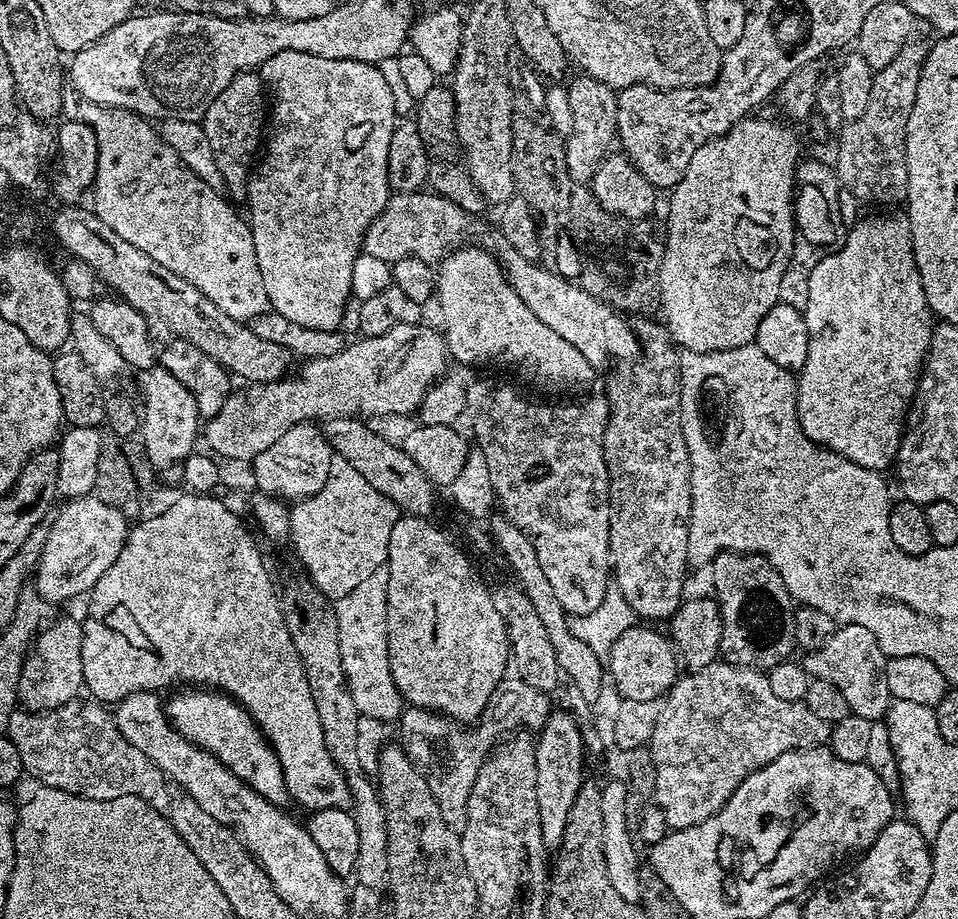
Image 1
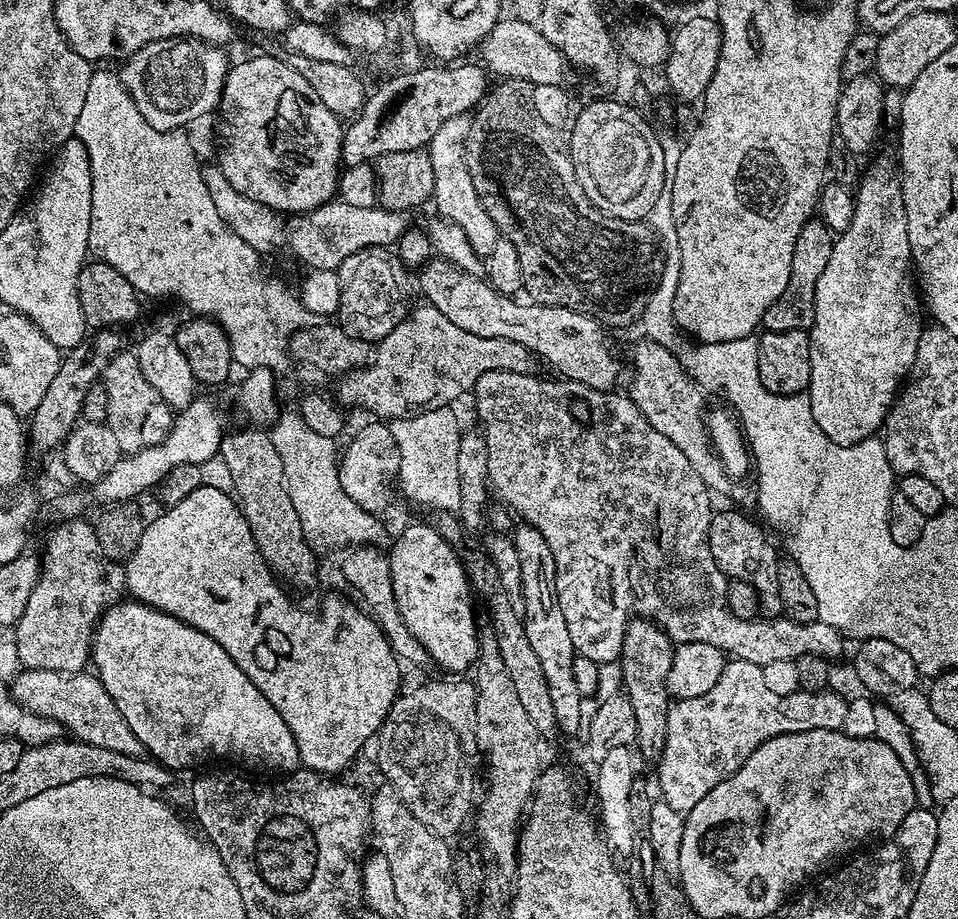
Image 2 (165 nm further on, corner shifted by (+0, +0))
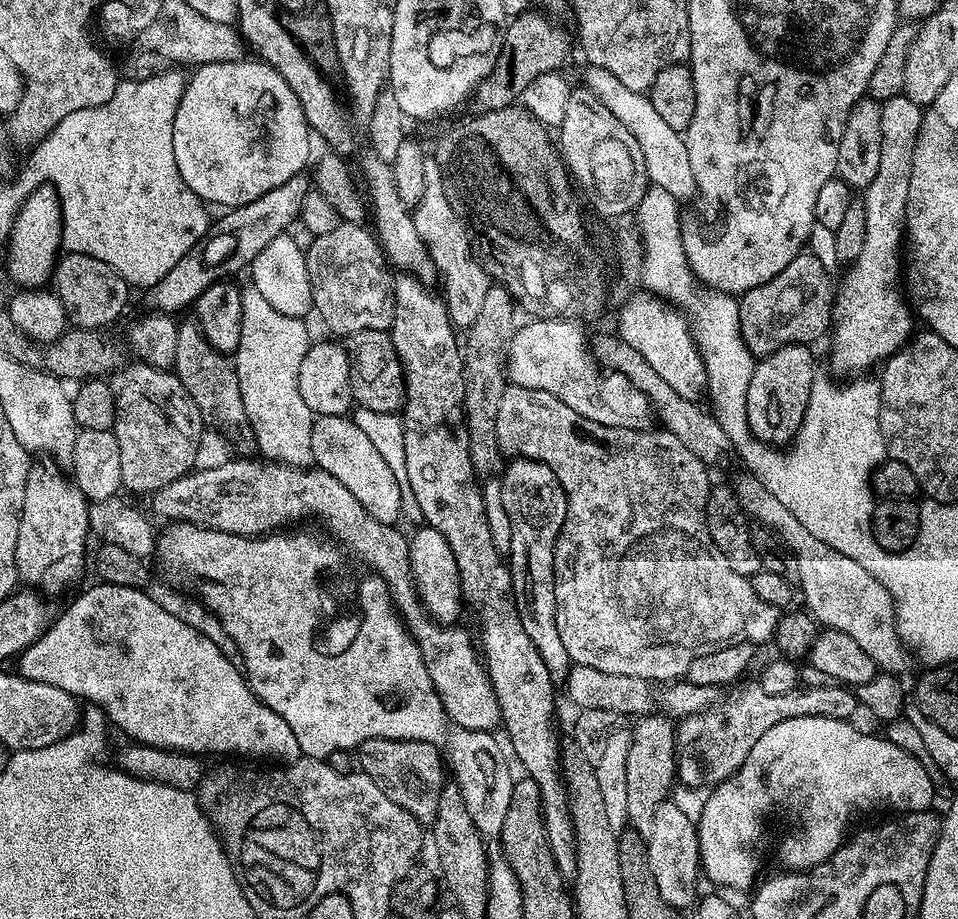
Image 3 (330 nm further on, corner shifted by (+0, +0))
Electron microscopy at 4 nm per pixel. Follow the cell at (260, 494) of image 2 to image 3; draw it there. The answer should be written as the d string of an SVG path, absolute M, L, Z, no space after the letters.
M195 322L181 323L177 327L177 336L178 354L174 371L186 386L190 398L194 398L194 406L198 406L205 425L220 432L241 457L255 457L258 449L254 430L248 421L246 406L242 406L242 390L238 386L238 374L233 361L225 353L214 350L210 342L206 342L199 324Z

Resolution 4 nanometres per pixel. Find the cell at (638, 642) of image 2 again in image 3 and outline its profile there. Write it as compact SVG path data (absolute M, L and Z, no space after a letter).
M663 714L641 716L633 724L636 725L631 725L630 728L632 734L630 754L626 754L627 827L647 838L658 806L662 806L662 802L669 799L678 780L676 775L677 725Z

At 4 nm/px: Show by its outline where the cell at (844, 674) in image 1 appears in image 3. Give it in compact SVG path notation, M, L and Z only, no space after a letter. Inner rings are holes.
M509 383L509 384L508 384L508 385L507 385L507 387L505 387L505 389L504 389L504 393L503 393L503 394L502 394L502 402L501 402L501 403L500 403L500 404L499 404L499 405L498 405L498 418L497 418L497 419L496 419L496 421L497 421L497 422L498 422L498 446L499 446L499 447L500 447L500 452L501 452L501 453L503 453L503 455L505 455L505 454L506 454L506 455L508 455L508 458L516 458L516 457L520 457L520 458L523 458L523 459L525 459L525 460L537 460L537 461L538 461L538 462L542 462L542 463L543 463L543 464L545 464L545 465L546 465L546 466L550 466L550 470L554 470L554 474L555 474L555 475L556 475L556 477L557 477L557 478L558 478L558 482L559 482L559 483L560 483L560 485L561 485L561 486L562 486L562 490L563 490L563 491L564 491L564 493L565 493L565 494L566 494L566 498L567 498L567 499L568 499L568 509L567 509L567 510L566 510L566 522L565 522L565 523L564 523L564 525L563 525L563 526L562 526L562 530L561 530L561 531L560 531L560 533L559 533L559 534L558 534L558 538L557 538L557 539L556 539L556 549L555 549L555 550L554 550L554 578L555 578L555 579L556 579L556 621L557 621L557 622L558 622L558 626L559 626L559 627L560 627L560 633L561 633L561 634L562 634L562 646L566 646L566 654L567 654L567 655L568 655L568 659L569 659L569 661L571 661L571 663L572 663L572 664L581 664L581 665L582 665L582 666L590 666L590 667L591 667L591 668L593 668L593 669L594 669L594 670L598 670L598 671L599 671L599 672L601 672L601 673L602 673L602 674L630 674L630 678L642 678L642 679L643 679L643 680L650 680L650 681L653 681L653 682L659 682L659 680L664 680L664 681L660 681L660 682L676 682L676 681L679 681L679 680L680 680L680 679L681 679L681 678L684 678L684 677L687 677L687 675L688 675L688 671L689 671L689 670L690 670L690 662L694 662L694 658L702 658L702 654L714 654L714 650L718 650L718 649L719 649L719 648L725 648L725 647L726 647L726 646L738 646L738 645L739 645L739 644L755 644L755 645L757 645L757 646L763 646L763 644L764 644L764 643L766 643L766 642L767 642L767 640L768 640L768 643L769 643L769 641L771 641L771 640L772 640L772 639L773 639L773 637L775 637L775 634L776 634L776 627L777 627L777 626L778 626L778 622L779 622L779 621L780 621L780 617L781 617L781 615L782 615L782 612L781 612L781 609L778 609L778 608L775 608L775 607L774 607L774 606L770 606L770 605L769 605L769 604L767 604L767 603L766 603L766 602L762 602L762 598L758 598L758 594L754 594L754 586L753 586L753 585L752 585L752 581L751 581L751 579L749 579L749 577L747 577L747 576L743 576L743 575L742 575L742 574L738 574L738 573L737 573L737 572L735 572L735 571L734 571L734 570L730 570L730 562L726 562L726 554L722 554L722 550L718 550L718 546L714 546L714 542L713 542L713 541L712 541L712 539L711 539L711 538L710 538L710 534L709 534L709 533L708 533L708 519L707 519L707 518L706 518L706 502L707 502L707 501L708 501L708 489L709 489L709 487L710 487L710 481L708 481L708 472L709 472L709 469L708 469L708 468L707 468L707 467L706 467L706 466L705 466L705 465L704 465L704 464L703 464L703 463L702 463L702 461L700 461L700 460L699 460L699 459L698 459L698 458L694 458L694 454L693 454L693 453L692 453L692 452L691 452L691 451L690 451L690 450L686 450L686 446L682 446L682 442L678 442L678 438L674 438L674 434L670 434L670 433L669 433L669 432L665 432L665 431L663 431L663 430L657 430L657 432L652 432L652 431L653 431L653 430L649 430L649 429L648 429L648 428L615 428L615 427L614 427L614 426L602 426L602 425L601 425L601 424L599 424L599 423L598 423L598 422L590 422L590 418L582 418L582 414L574 414L574 410L570 410L570 406L566 406L566 402L558 402L558 398L554 398L554 394L546 394L546 390L530 390L530 389L529 389L529 388L527 388L527 387L526 387L526 386L518 386L518 385L517 385L517 384L514 384L514 383ZM584 504L586 504L586 506L588 506L588 512L586 512L586 516L584 516L584 510L582 510L582 508L580 508L580 506L584 506ZM584 520L586 520L586 522L584 522Z

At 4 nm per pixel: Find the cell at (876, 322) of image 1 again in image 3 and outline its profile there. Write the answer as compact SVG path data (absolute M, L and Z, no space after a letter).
M903 94L883 101L880 109L882 159L878 162L878 174L874 174L874 182L863 189L862 199L866 210L866 236L862 250L858 256L847 265L848 273L838 280L834 292L832 306L832 364L840 372L848 374L864 374L867 368L879 365L893 356L908 343L913 335L912 320L914 312L902 291L902 245L906 240L906 202L910 194L910 170L912 155L917 144L917 136L921 130L923 109Z

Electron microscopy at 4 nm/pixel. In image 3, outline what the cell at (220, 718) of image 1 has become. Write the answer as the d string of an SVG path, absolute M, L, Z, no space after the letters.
M96 582L93 588L86 589L61 616L59 613L48 625L48 629L29 648L20 653L18 657L19 675L34 682L46 682L46 686L58 686L58 690L66 690L66 694L70 694L77 701L88 700L84 702L99 708L115 727L117 724L129 736L129 741L135 742L137 745L161 748L166 752L192 753L199 758L204 756L203 752L237 752L240 756L269 756L272 759L269 761L279 762L284 766L301 759L302 753L298 746L298 738L294 738L294 730L290 730L286 718L274 714L274 710L270 710L270 706L263 704L254 695L243 671L237 665L236 668L232 665L231 658L206 633L191 628L186 621L179 620L172 612L167 612L154 597L147 596L148 594L142 588Z

